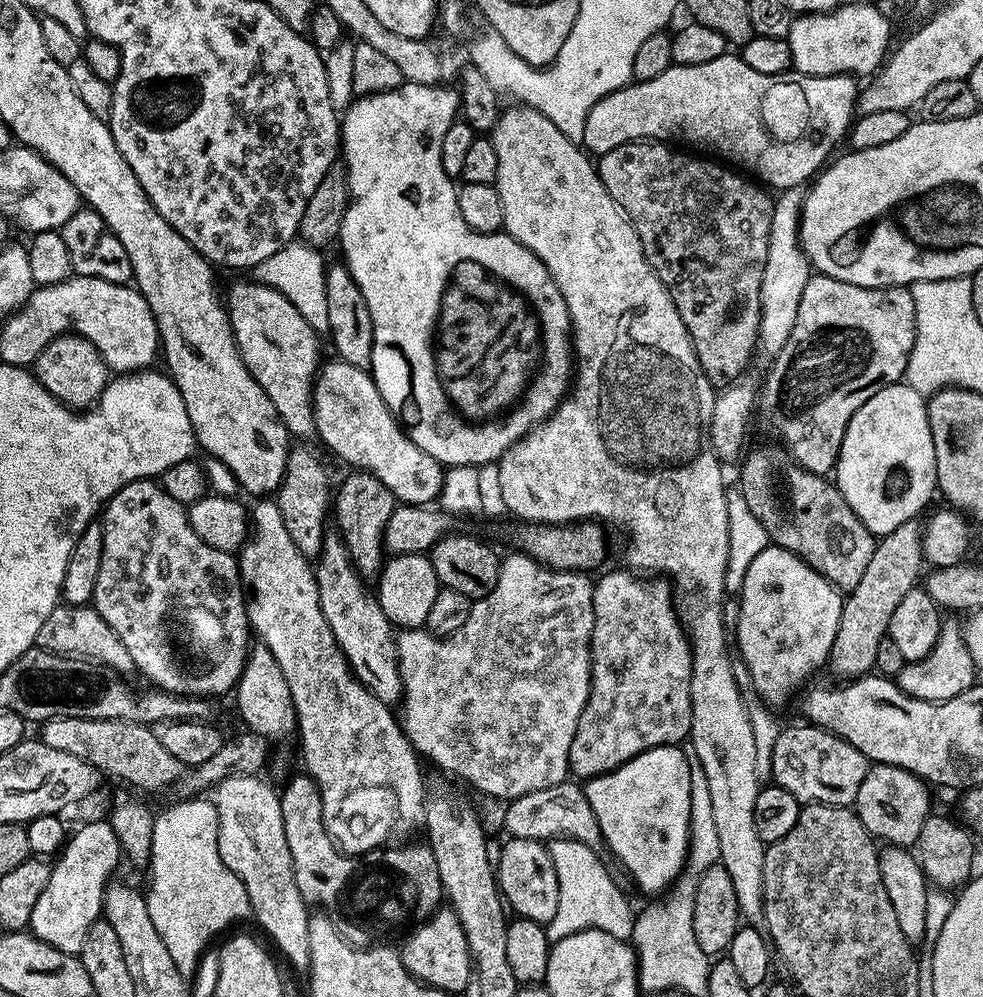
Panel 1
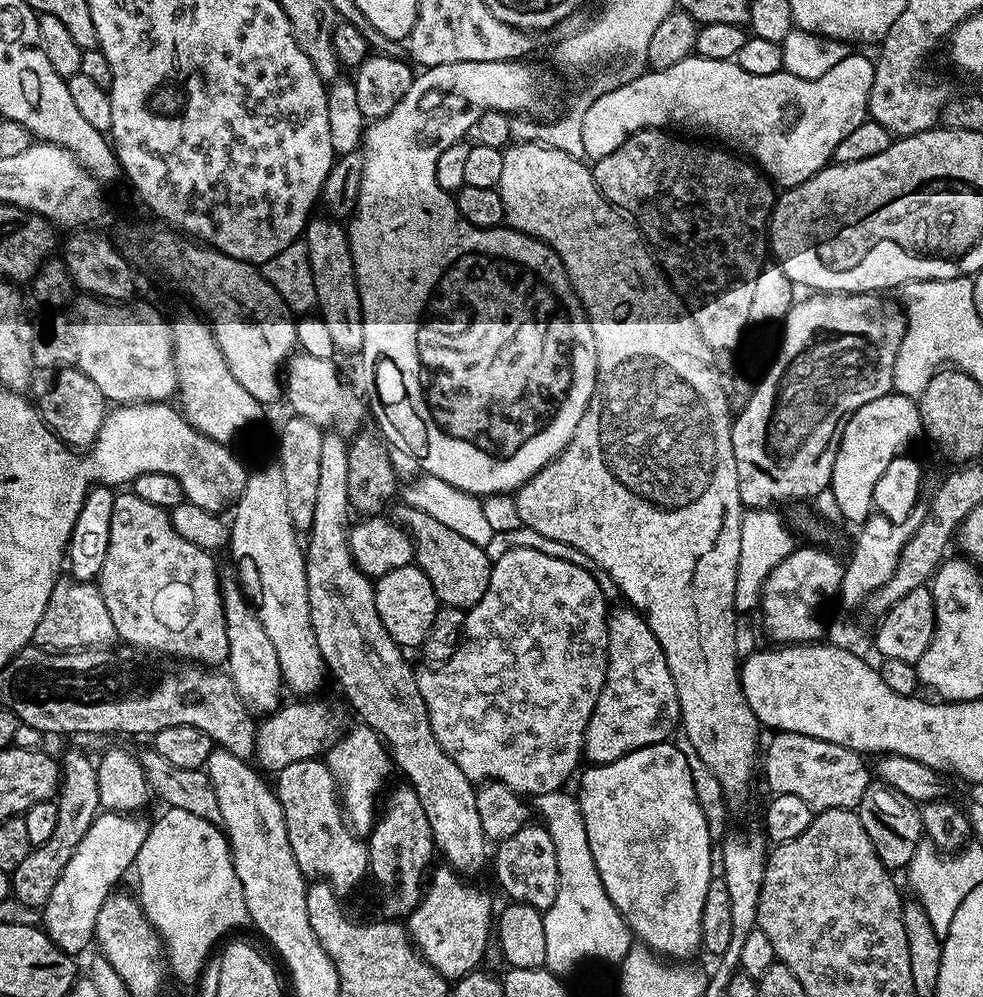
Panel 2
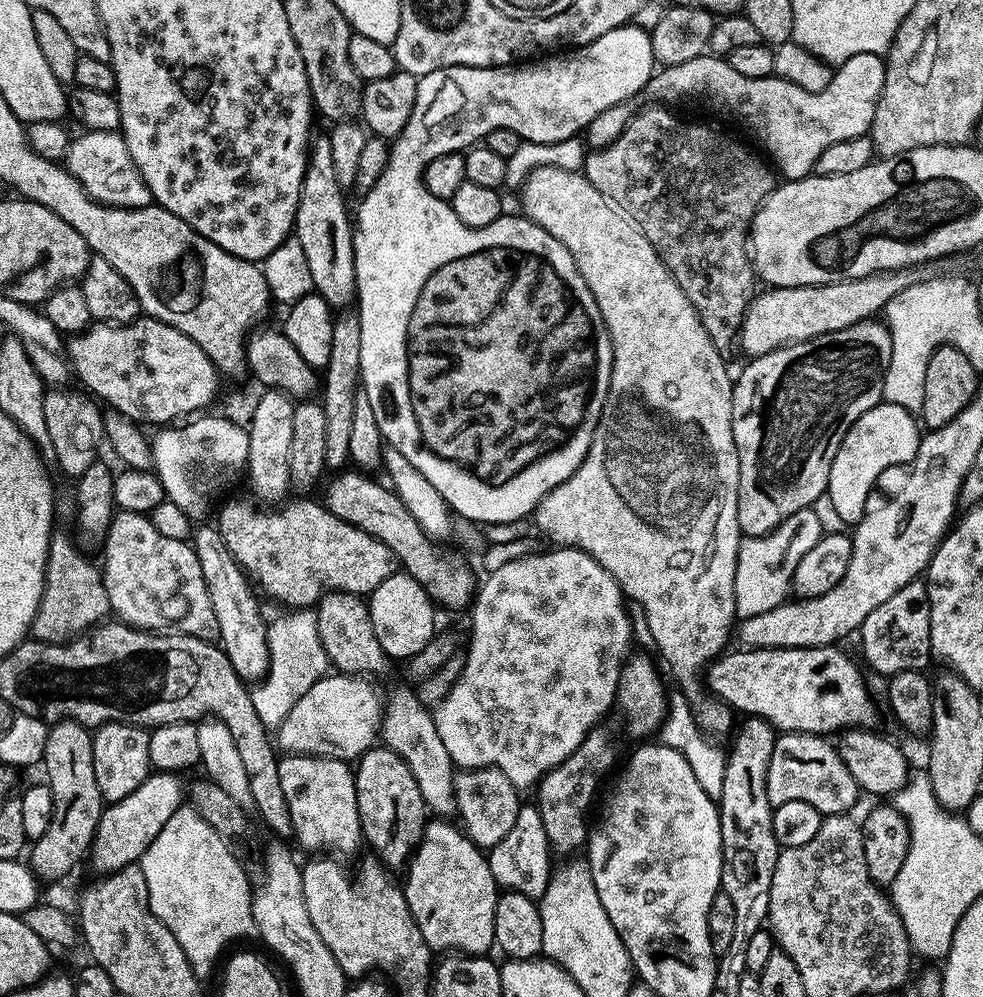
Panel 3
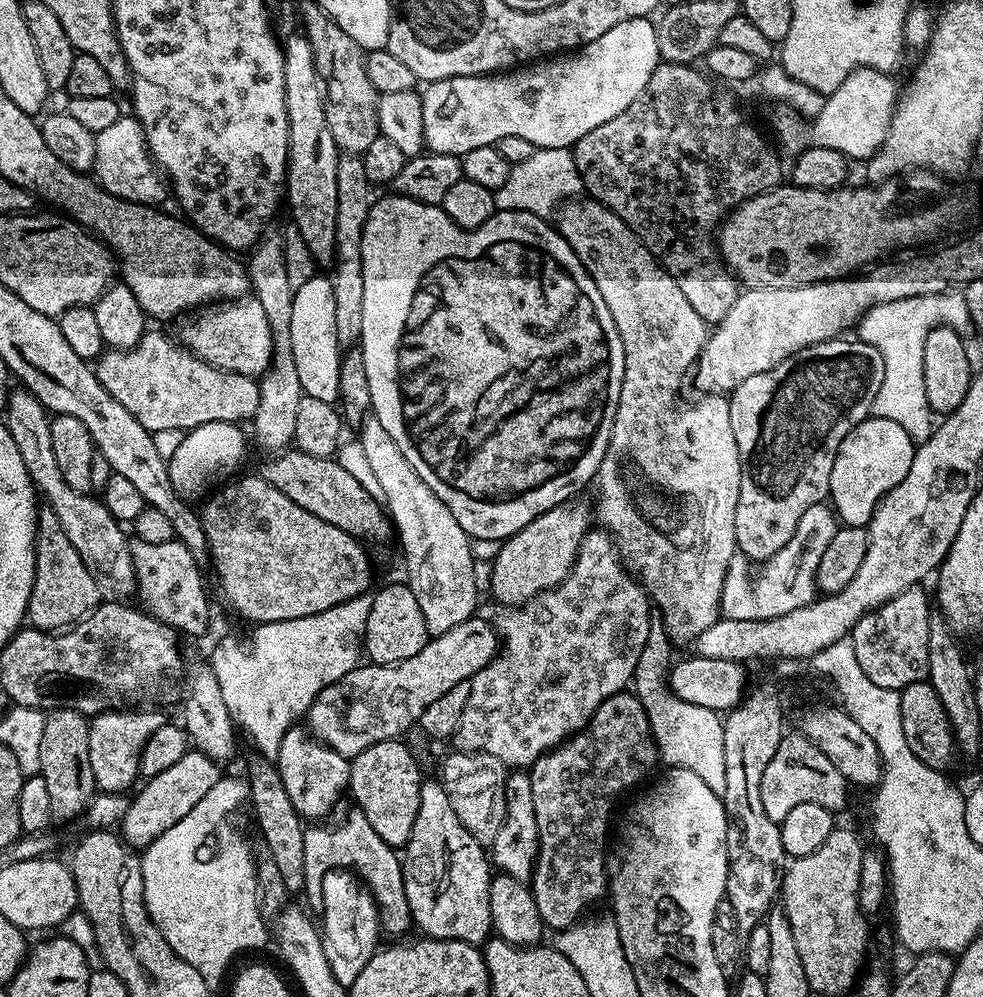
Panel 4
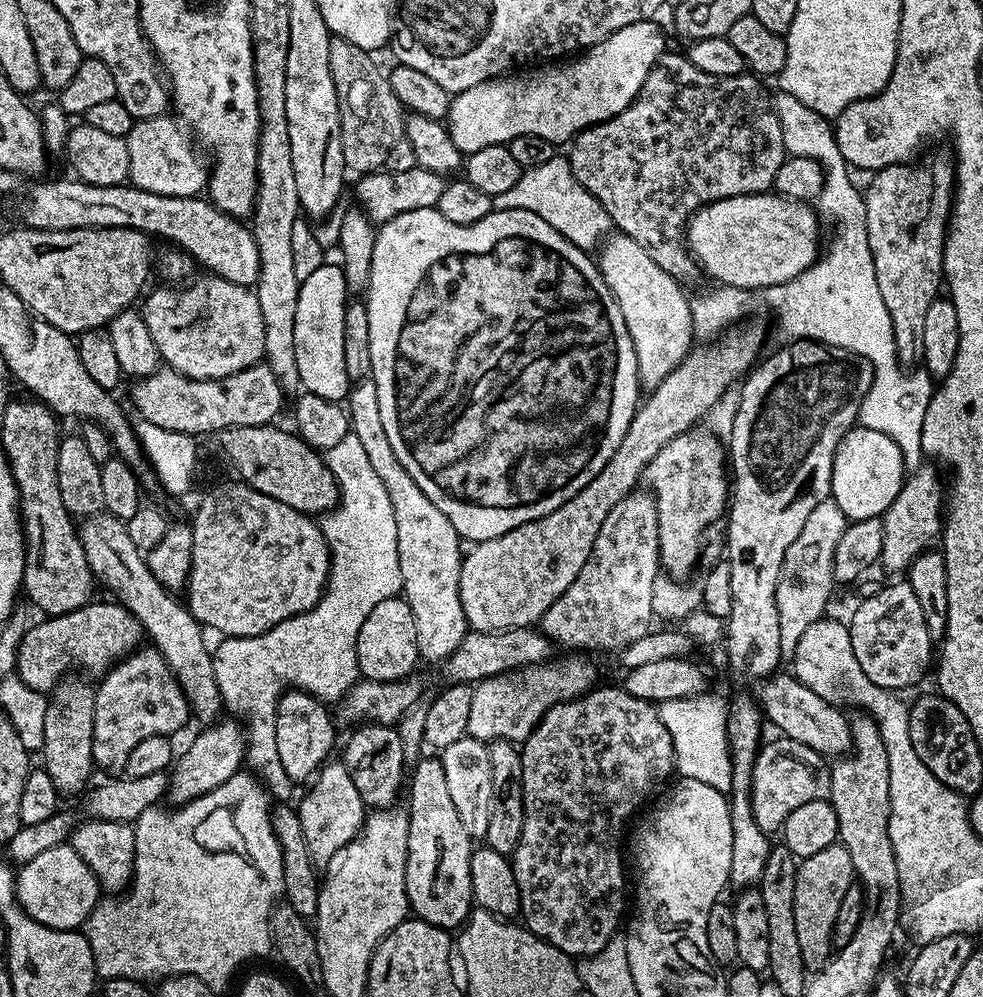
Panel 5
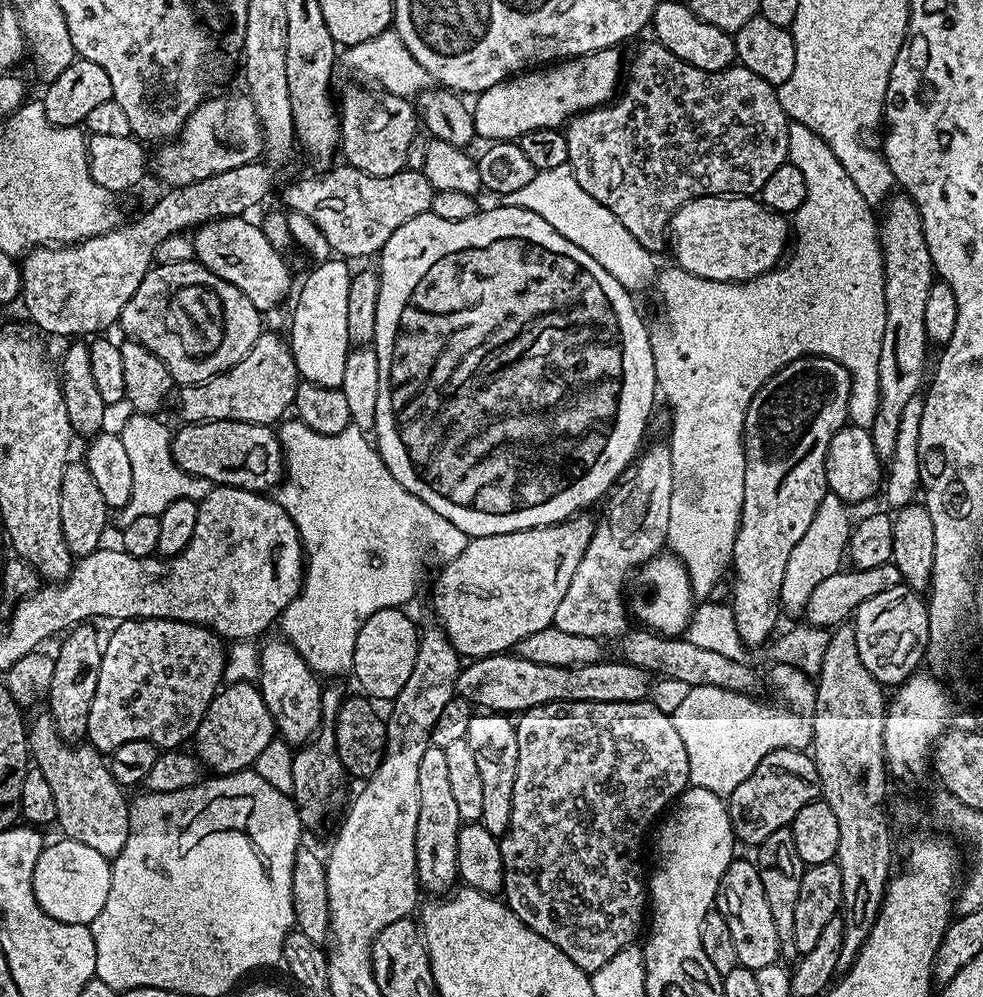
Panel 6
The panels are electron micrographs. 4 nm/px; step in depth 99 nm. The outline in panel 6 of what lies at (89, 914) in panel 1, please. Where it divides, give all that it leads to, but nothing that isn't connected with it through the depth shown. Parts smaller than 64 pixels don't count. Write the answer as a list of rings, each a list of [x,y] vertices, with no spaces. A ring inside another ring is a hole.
[[[252,682],[228,684],[217,691],[198,726],[194,737],[194,755],[205,769],[213,768],[213,773],[229,776],[251,769],[258,754],[273,744],[277,736],[276,723],[270,710],[266,710],[259,687]]]

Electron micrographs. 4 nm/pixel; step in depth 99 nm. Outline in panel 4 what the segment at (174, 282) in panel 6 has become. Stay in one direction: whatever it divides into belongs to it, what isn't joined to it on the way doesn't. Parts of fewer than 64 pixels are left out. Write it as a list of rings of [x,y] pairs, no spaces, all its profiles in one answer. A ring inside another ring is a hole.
[[[251,294],[219,306],[205,306],[193,311],[184,322],[180,328],[180,336],[178,335],[179,343],[193,352],[199,360],[227,372],[237,372],[253,378],[263,376],[272,364],[270,322],[266,322],[262,302],[258,302]]]

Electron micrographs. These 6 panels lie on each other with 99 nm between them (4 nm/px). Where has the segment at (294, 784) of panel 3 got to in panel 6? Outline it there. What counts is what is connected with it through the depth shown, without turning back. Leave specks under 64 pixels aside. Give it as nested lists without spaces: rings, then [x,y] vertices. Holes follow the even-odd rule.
[[[287,639],[272,640],[265,648],[259,649],[260,674],[258,687],[266,702],[266,710],[276,723],[279,739],[289,746],[308,743],[313,734],[320,729],[320,711],[322,710],[322,684],[317,673],[298,654]]]

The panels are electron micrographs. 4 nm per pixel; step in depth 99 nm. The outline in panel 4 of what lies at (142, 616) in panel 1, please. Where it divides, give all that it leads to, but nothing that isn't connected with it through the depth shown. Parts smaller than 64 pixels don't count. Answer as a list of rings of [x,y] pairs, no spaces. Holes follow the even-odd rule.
[[[175,538],[170,542],[142,542],[133,539],[131,546],[136,588],[140,592],[139,603],[155,620],[170,625],[177,633],[202,635],[208,628],[208,592],[204,589],[201,565],[194,562],[194,554],[190,554],[184,543]]]

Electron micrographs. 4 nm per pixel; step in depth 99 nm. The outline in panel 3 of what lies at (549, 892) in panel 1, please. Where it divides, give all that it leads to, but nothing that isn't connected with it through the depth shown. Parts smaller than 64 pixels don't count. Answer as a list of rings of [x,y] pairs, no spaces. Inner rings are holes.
[[[521,803],[514,818],[514,826],[510,826],[508,833],[495,846],[487,849],[486,855],[490,874],[494,874],[501,889],[526,894],[526,898],[537,902],[546,894],[554,871],[554,849],[546,838],[542,814],[535,803]]]

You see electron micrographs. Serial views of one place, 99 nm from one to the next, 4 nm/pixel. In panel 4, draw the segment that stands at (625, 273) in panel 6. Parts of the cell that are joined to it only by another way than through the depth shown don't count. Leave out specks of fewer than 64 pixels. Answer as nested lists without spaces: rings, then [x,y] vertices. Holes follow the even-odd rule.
[[[537,148],[530,158],[526,158],[526,162],[512,165],[506,186],[495,192],[496,206],[500,210],[528,212],[534,218],[548,218],[569,198],[579,197],[583,192],[584,183],[580,181],[578,166],[569,149]]]

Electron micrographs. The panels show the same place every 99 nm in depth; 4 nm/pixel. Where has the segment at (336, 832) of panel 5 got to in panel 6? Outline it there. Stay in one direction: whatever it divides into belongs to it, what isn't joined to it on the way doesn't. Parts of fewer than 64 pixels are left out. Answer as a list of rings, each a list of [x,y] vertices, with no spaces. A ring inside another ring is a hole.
[[[332,682],[322,691],[322,710],[320,711],[320,729],[312,736],[306,744],[299,745],[293,751],[292,761],[294,762],[293,777],[294,790],[290,794],[296,801],[296,808],[300,812],[300,822],[305,829],[316,828],[324,820],[324,815],[335,806],[340,800],[340,787],[346,781],[346,773],[340,756],[336,753],[334,742],[334,730],[340,704],[345,698],[346,689],[340,682]]]

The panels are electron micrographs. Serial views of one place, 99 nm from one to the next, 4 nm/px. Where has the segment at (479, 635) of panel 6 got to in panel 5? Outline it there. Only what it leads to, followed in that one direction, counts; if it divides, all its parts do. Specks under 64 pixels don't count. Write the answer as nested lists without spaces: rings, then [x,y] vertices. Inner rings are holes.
[[[748,323],[729,327],[707,343],[710,345],[706,348],[689,353],[674,371],[666,374],[659,386],[651,389],[641,399],[626,430],[626,438],[622,438],[618,450],[614,450],[614,458],[610,458],[610,462],[606,462],[606,466],[602,466],[602,470],[598,470],[598,474],[590,478],[590,482],[586,482],[586,486],[578,490],[578,494],[574,494],[574,498],[570,498],[542,518],[526,522],[498,538],[481,540],[475,546],[469,547],[472,548],[469,552],[467,549],[466,555],[460,561],[460,597],[469,629],[478,632],[506,632],[510,628],[530,628],[539,625],[546,610],[550,610],[552,603],[566,591],[570,582],[578,578],[578,570],[586,566],[586,558],[590,558],[594,538],[598,538],[598,530],[602,530],[606,514],[610,514],[610,510],[614,510],[614,506],[618,506],[618,502],[622,502],[622,498],[629,496],[641,483],[646,466],[654,460],[658,450],[662,450],[662,446],[666,446],[674,438],[678,438],[678,434],[693,431],[699,425],[696,423],[707,417],[710,409],[733,385],[743,381],[752,371],[761,355],[760,347],[764,344],[764,332],[758,325]]]

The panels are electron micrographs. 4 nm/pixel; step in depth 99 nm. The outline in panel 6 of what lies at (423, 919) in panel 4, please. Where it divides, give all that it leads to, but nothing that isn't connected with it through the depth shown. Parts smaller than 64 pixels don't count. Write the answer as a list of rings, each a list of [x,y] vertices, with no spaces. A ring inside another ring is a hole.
[[[430,746],[426,754],[422,754],[418,765],[416,879],[425,893],[444,894],[457,883],[458,830],[461,823],[458,801],[454,799],[454,790],[450,786],[450,766],[446,763],[444,749]]]

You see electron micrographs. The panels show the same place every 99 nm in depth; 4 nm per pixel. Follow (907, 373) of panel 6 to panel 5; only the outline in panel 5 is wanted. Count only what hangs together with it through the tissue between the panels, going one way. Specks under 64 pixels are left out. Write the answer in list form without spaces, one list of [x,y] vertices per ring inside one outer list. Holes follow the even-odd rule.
[[[936,156],[925,164],[909,162],[879,169],[863,189],[866,206],[866,234],[874,262],[874,274],[882,302],[890,314],[896,356],[901,365],[919,365],[924,359],[922,330],[926,310],[942,292],[944,238],[950,227],[954,203],[954,164]]]

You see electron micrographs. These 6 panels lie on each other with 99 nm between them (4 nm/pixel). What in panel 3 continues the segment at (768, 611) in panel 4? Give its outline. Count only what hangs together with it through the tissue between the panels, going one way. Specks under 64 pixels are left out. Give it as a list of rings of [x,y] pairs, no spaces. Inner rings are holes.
[[[815,507],[798,510],[798,514],[790,514],[781,522],[775,530],[767,532],[765,536],[744,536],[738,550],[738,566],[734,578],[734,598],[736,599],[736,614],[740,620],[749,620],[755,614],[763,614],[767,610],[773,610],[776,606],[787,601],[792,592],[792,579],[794,570],[798,570],[798,562],[814,546],[818,546],[820,537],[825,535],[826,528],[820,525],[820,516]]]

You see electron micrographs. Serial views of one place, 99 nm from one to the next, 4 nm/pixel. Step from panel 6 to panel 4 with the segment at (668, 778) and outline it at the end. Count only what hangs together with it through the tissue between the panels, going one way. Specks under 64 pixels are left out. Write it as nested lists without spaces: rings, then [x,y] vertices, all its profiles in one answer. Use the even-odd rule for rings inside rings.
[[[628,690],[606,698],[600,706],[593,710],[592,717],[588,720],[587,728],[569,736],[568,739],[561,742],[557,748],[551,748],[549,752],[543,752],[541,756],[533,762],[528,772],[528,777],[530,778],[530,786],[534,789],[534,818],[538,818],[538,852],[536,854],[536,865],[532,871],[530,887],[534,894],[534,903],[538,906],[538,914],[542,914],[542,922],[549,929],[559,930],[568,927],[569,924],[577,923],[577,921],[585,915],[584,907],[586,907],[591,900],[605,899],[606,889],[608,887],[608,872],[604,869],[604,861],[606,859],[606,849],[610,844],[610,824],[608,828],[608,819],[612,816],[612,807],[615,806],[616,799],[618,799],[623,792],[630,791],[635,784],[641,783],[640,785],[643,785],[645,781],[649,779],[648,771],[650,771],[655,764],[658,764],[658,749],[652,737],[648,715],[640,699]]]

